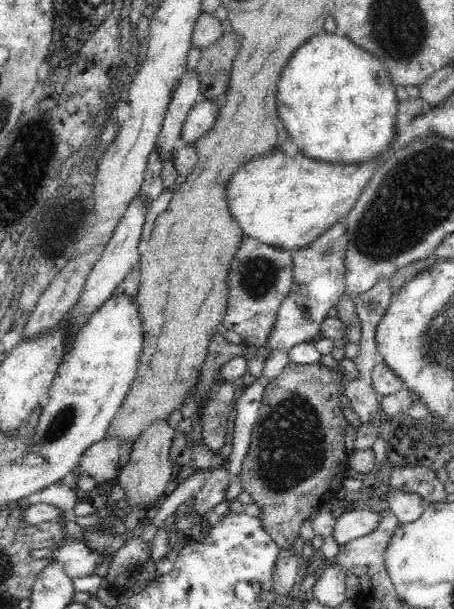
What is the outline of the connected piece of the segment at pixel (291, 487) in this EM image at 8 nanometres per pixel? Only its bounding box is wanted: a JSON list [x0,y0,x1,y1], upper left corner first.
[238,363,351,550]

